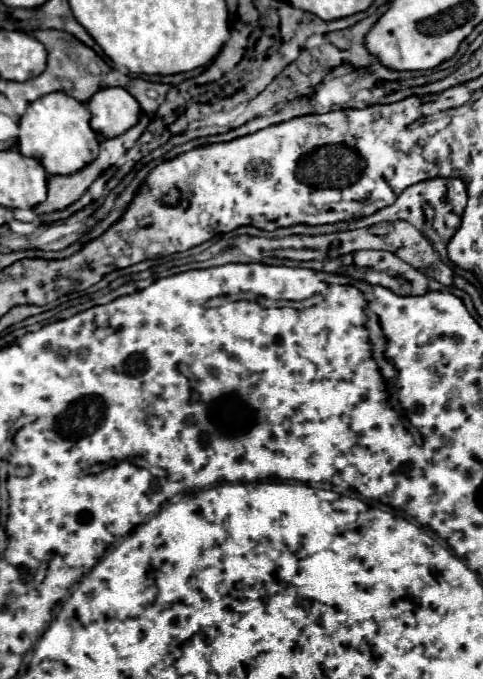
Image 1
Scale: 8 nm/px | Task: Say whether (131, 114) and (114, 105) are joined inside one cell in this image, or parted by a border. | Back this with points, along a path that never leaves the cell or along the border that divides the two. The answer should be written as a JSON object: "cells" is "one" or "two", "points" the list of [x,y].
{"cells":"one","points":[[120,114]]}

